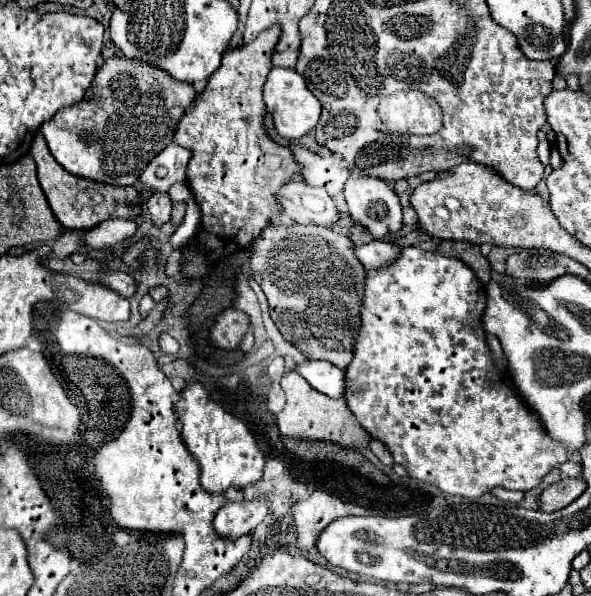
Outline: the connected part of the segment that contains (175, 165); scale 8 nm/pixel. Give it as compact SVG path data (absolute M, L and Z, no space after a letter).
M169 144L163 152L159 152L139 174L143 188L137 196L137 208L143 208L151 194L167 194L175 182L185 182L189 158L191 152L177 144Z

